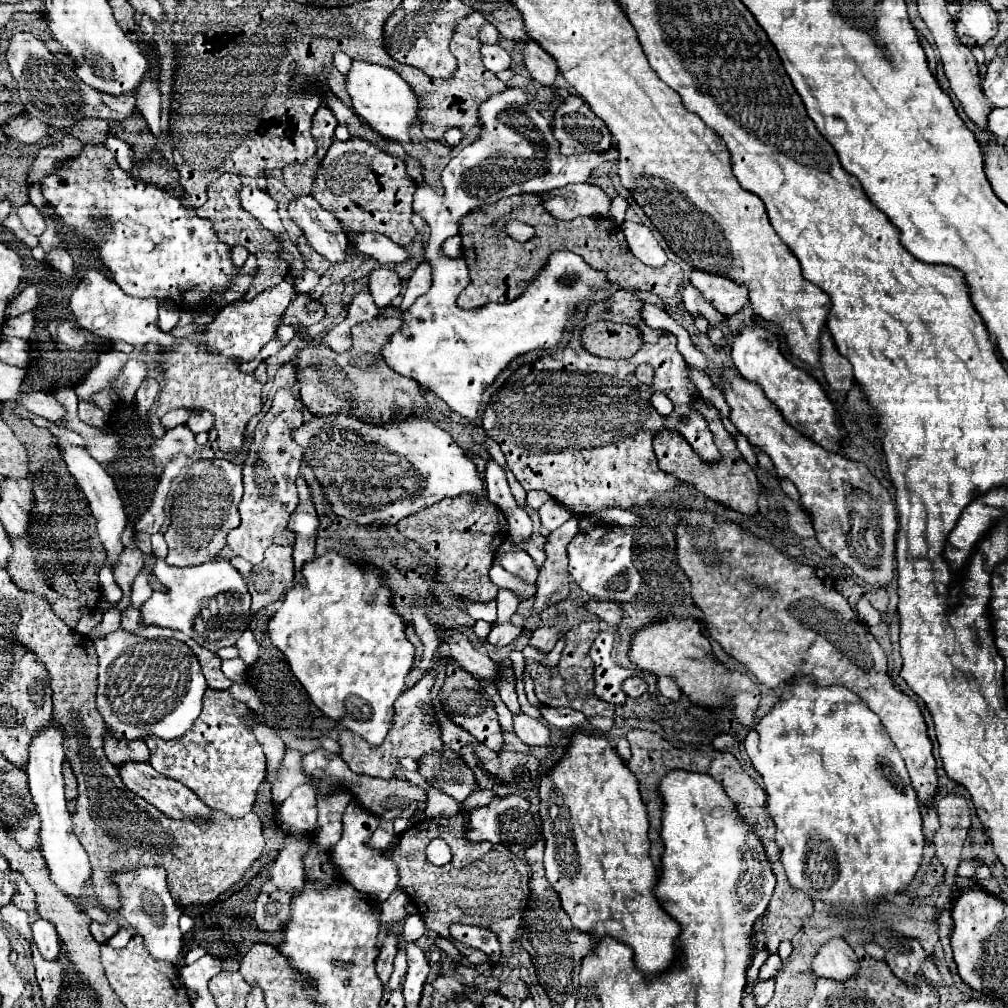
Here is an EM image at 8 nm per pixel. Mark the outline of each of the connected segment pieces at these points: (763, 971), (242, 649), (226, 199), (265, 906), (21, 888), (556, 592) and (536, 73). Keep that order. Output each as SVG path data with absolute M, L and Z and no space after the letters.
M771 954L771 956L763 962L763 966L759 968L759 978L761 978L761 980L775 978L775 974L779 972L779 968L781 968L781 958L779 958L777 954Z
M247 630L235 644L239 651L239 657L245 662L248 667L253 666L259 657L259 644L253 636L251 630Z
M223 174L219 176L209 188L207 188L207 194L209 194L209 200L197 208L197 216L203 216L207 220L213 222L213 228L215 232L219 234L219 238L229 244L229 246L235 246L235 244L241 244L245 246L251 254L257 256L257 262L259 262L259 270L257 270L257 278L253 280L253 286L251 290L245 294L243 300L251 300L255 298L257 294L264 290L273 287L282 281L287 276L287 266L283 264L283 260L279 258L279 246L273 238L273 234L269 230L265 230L259 222L255 222L255 218L251 218L251 214L247 214L241 206L239 206L239 186L241 186L241 178L235 176L235 174Z
M287 892L259 894L255 908L255 924L261 932L279 932L287 928L291 896Z
M11 874L13 882L15 882L15 896L13 896L13 904L21 910L25 910L27 914L37 914L37 904L33 900L33 890L27 884L27 880L21 874Z
M573 516L565 522L557 534L549 534L545 544L547 560L539 570L535 610L543 612L547 606L565 600L569 596L569 574L567 574L567 542L579 532L579 520Z
M527 42L523 46L523 54L525 54L525 66L531 78L541 82L543 86L553 86L559 74L555 58L551 58L551 54L547 54L537 42Z

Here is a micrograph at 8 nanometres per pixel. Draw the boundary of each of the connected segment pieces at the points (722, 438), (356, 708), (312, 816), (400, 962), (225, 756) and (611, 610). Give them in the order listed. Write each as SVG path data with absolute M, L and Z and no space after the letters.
M701 400L701 406L697 406L699 412L707 418L709 422L709 428L713 430L713 436L715 436L715 444L721 452L721 462L719 464L705 464L701 462L701 458L695 456L693 448L685 442L683 436L679 436L677 432L673 430L661 430L655 440L653 440L653 448L655 448L655 454L657 454L657 460L659 460L659 468L667 474L673 474L677 476L679 480L695 486L699 492L703 492L707 498L723 504L723 506L729 506L731 510L737 510L741 514L753 514L757 516L759 510L757 510L757 496L759 496L759 482L757 482L757 476L753 472L753 468L743 460L741 452L737 450L737 444L735 444L735 438L725 430L721 418L719 418L719 412L713 404L709 404L707 400Z
M337 550L305 562L301 574L305 584L289 588L281 610L269 620L271 642L285 654L291 672L325 716L341 722L371 746L379 746L391 730L393 702L405 690L405 676L415 662L415 646L407 640L405 622L393 608L395 594L385 584L387 576L371 562L355 562Z
M311 784L297 786L281 804L277 824L287 834L313 832L317 824L317 790Z
M399 952L397 956L395 956L394 960L394 970L391 974L391 980L388 981L386 985L383 986L384 990L388 990L392 992L397 988L403 985L403 980L406 978L407 973L407 960L405 960L405 954L403 952Z
M209 688L203 696L201 716L181 738L145 738L145 744L151 750L149 762L159 774L179 780L189 790L193 790L207 806L211 806L213 810L223 810L225 814L235 818L251 812L257 786L265 778L265 754L253 732L243 726L245 722L241 720L241 714L245 714L243 702L235 700L227 690Z
M589 602L587 610L597 614L599 618L603 618L611 628L619 628L619 624L623 620L623 610L617 602Z

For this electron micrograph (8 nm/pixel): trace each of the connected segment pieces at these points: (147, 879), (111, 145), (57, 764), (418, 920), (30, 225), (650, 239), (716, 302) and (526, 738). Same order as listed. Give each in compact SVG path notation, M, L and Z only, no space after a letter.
M139 868L139 870L115 874L115 882L119 884L121 896L123 896L123 906L119 914L137 930L139 936L143 936L147 952L155 960L167 962L179 972L181 970L179 960L181 960L181 948L183 948L183 934L179 930L181 910L179 906L175 906L167 890L165 876L167 874L163 868Z
M111 138L105 144L107 144L107 150L111 150L111 154L115 154L115 160L119 162L119 166L127 172L133 172L133 168L135 168L133 148L125 140L119 140L119 138Z
M51 722L51 726L43 732L39 732L29 748L29 764L27 764L27 778L29 778L29 792L31 792L31 800L35 806L37 816L41 818L41 850L45 856L45 862L51 870L51 880L59 886L59 890L63 890L65 894L73 896L83 910L87 910L87 914L91 916L91 920L97 922L105 922L109 916L103 908L97 908L95 904L89 902L89 898L83 892L83 882L89 878L91 874L91 866L89 866L89 858L87 852L83 850L81 842L77 840L77 836L73 834L73 826L71 826L71 814L67 812L65 806L65 794L63 794L63 774L61 774L61 766L63 766L63 730L59 726L55 726L55 722Z
M413 914L413 916L409 916L405 920L405 932L403 932L403 936L407 940L417 940L417 938L423 936L423 932L425 932L425 922L423 922L423 918L419 914Z
M25 204L25 206L17 208L15 212L19 214L23 226L29 230L29 234L41 236L45 232L45 220L43 220L43 216L39 214L39 210L33 204Z
M623 222L621 230L627 238L627 244L631 248L631 252L647 266L663 266L667 262L667 254L665 250L659 246L657 238L653 236L653 232L643 226L643 224L635 224L635 222Z
M695 270L691 274L691 284L695 288L699 288L699 292L703 294L703 298L713 304L713 308L717 312L721 312L723 316L731 316L735 312L739 312L747 302L747 288L743 288L741 284L735 284L729 278L723 276L713 276L701 270Z
M519 714L513 716L513 726L517 736L521 738L523 744L531 746L531 748L543 748L543 746L551 746L551 732L545 724L537 722L535 718L527 716L527 714Z

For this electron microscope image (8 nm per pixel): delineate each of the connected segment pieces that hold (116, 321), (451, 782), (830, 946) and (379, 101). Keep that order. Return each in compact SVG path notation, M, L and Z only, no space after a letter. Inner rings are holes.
M89 268L85 272L85 276L81 278L77 290L69 300L69 308L73 310L79 328L85 328L105 340L123 340L133 346L149 344L149 342L165 344L165 332L161 332L161 328L157 326L159 302L155 298L143 300L143 298L127 296L113 280L107 278L103 270Z
M445 748L445 752L431 752L423 756L419 760L419 774L457 802L463 802L467 794L477 790L473 772L465 766L461 756L449 748Z
M843 938L829 940L827 946L823 944L813 960L813 972L821 978L829 978L835 982L847 982L859 970L859 960L855 952L847 946Z
M353 62L349 74L345 76L347 92L351 96L355 112L381 136L397 142L409 142L409 130L417 122L419 98L407 86L407 82L391 68L367 62Z

